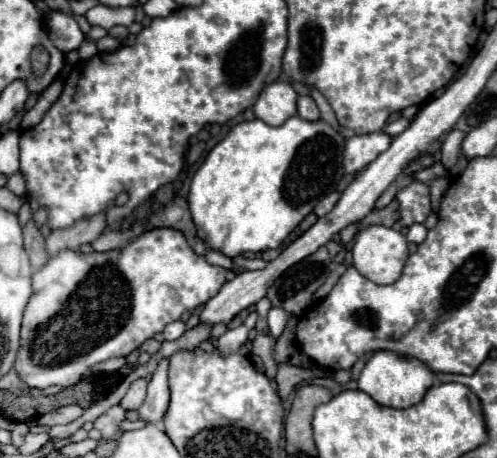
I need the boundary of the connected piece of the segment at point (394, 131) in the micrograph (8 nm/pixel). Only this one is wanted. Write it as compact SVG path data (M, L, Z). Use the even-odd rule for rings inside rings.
M401 116L394 122L390 123L385 127L384 132L388 135L395 137L402 133L406 128L409 127L411 121Z

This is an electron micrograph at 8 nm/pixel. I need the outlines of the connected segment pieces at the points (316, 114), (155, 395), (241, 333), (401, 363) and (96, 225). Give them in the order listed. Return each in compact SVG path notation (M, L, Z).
M300 97L298 99L298 115L306 121L320 121L320 111L312 97Z
M160 361L156 373L148 383L148 395L144 405L138 409L138 415L144 423L160 423L168 411L170 389L168 389L168 361Z
M250 313L248 319L236 327L236 329L228 329L220 339L218 343L246 343L248 341L248 333L254 329L254 323L256 323L256 313Z
M378 351L364 365L364 369L358 377L358 389L368 393L376 403L380 403L384 407L406 409L406 407L412 407L422 401L424 393L432 387L432 381L434 381L434 373L422 361L412 361L412 359L404 359L396 353Z
M104 213L78 221L76 225L72 225L70 229L58 229L52 231L50 237L46 239L46 251L48 257L58 255L60 251L80 251L82 245L92 243L96 237L100 237L100 233L106 229L106 221L104 221Z

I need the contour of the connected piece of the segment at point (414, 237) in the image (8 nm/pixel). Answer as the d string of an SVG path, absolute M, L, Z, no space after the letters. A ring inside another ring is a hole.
M416 223L416 225L412 225L412 227L408 229L408 235L406 235L406 239L408 239L408 241L412 241L412 243L420 243L420 241L424 241L426 233L428 233L428 229L426 229L424 225Z

